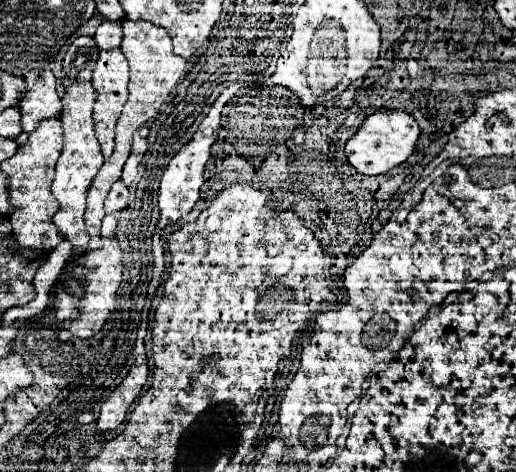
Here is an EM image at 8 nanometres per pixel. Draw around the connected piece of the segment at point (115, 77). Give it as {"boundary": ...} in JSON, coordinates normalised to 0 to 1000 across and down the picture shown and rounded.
{"boundary":[[[233,102],[194,110],[194,127],[186,131],[178,178],[182,178],[186,195],[190,195],[190,208],[186,208],[186,220],[182,220],[182,275],[186,275],[186,292],[190,292],[194,309],[198,309],[202,339],[209,339],[209,331],[221,318],[225,258],[229,258],[229,246],[236,242],[236,229],[240,229],[240,220],[248,212],[248,174],[250,138],[244,123],[236,119]]]}

